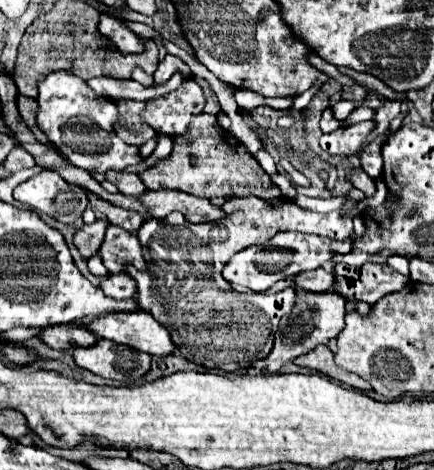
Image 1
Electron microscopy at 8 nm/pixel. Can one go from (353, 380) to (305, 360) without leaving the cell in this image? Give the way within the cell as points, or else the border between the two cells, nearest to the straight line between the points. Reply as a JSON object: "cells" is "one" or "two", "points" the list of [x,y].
{"cells":"one","points":[[329,368]]}

